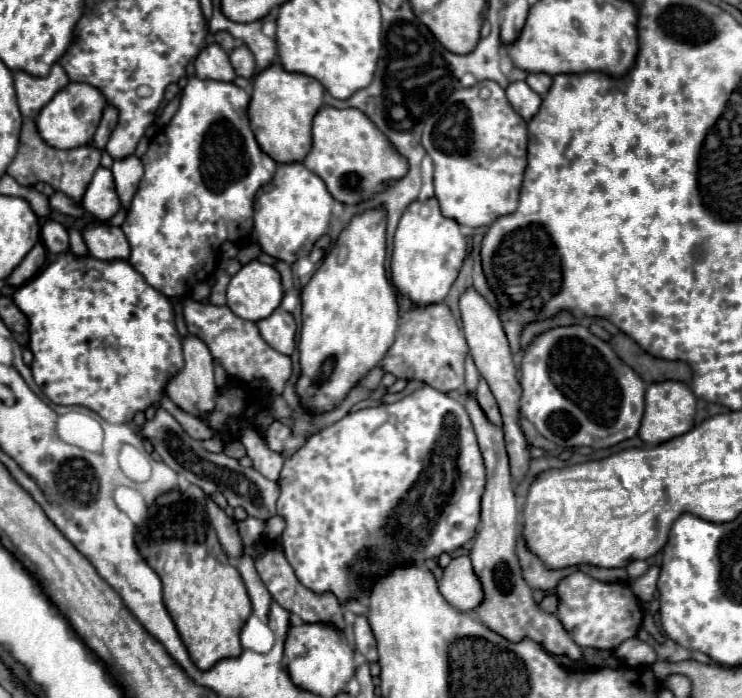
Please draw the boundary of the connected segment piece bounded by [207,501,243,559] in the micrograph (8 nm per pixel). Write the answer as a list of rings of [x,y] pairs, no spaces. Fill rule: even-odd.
[[[207,501],[207,511],[209,511],[209,517],[211,517],[211,525],[213,529],[217,531],[217,537],[219,537],[219,543],[223,547],[223,551],[229,555],[229,557],[235,557],[239,559],[243,555],[243,541],[237,533],[237,523],[235,519],[227,517],[223,509],[219,509],[215,503]]]

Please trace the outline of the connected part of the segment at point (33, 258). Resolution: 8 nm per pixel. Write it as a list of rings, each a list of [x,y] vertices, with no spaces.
[[[41,243],[35,245],[35,247],[27,253],[27,257],[19,263],[19,267],[13,269],[13,273],[11,273],[9,279],[7,279],[7,285],[19,287],[19,285],[23,285],[27,279],[33,279],[33,277],[45,267],[45,259],[47,259],[45,247],[43,247]]]

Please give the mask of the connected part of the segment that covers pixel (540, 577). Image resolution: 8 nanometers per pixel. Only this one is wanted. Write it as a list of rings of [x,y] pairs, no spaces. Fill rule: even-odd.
[[[519,535],[519,541],[517,541],[517,555],[519,555],[521,569],[523,569],[523,577],[527,579],[527,585],[529,585],[531,589],[553,591],[563,577],[567,577],[569,573],[575,571],[575,567],[565,567],[565,569],[559,569],[559,571],[547,569],[547,567],[543,565],[543,561],[541,561],[535,553],[531,553],[531,551],[527,549],[523,535]]]

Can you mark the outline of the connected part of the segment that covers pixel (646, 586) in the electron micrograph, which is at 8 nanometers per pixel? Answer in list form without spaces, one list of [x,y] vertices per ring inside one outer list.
[[[651,565],[645,575],[629,581],[629,587],[633,589],[633,593],[641,601],[651,601],[653,599],[653,593],[655,593],[655,587],[657,587],[657,577],[659,577],[659,574],[660,568],[657,565]]]

